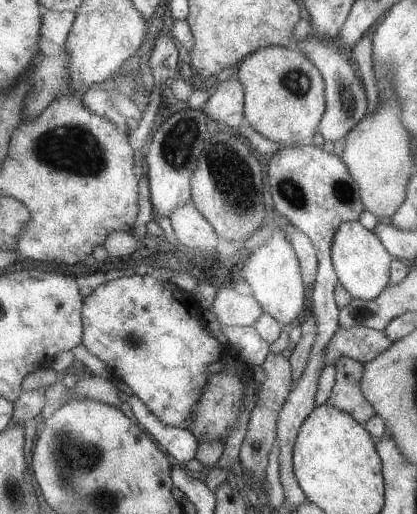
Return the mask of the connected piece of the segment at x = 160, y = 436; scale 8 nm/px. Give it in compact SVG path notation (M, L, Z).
M128 396L127 404L130 406L133 416L136 418L139 427L150 434L150 437L158 443L158 447L168 453L174 461L186 464L196 453L198 442L194 435L186 429L178 429L172 425L160 423L152 413L144 407L138 397Z

